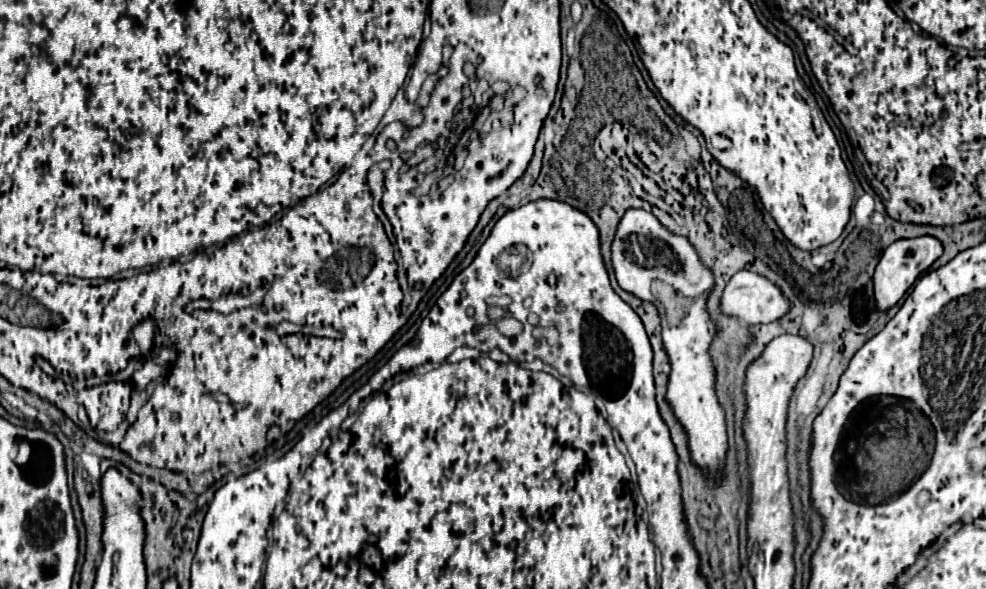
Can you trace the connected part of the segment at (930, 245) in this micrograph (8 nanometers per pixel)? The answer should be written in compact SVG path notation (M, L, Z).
M916 237L894 241L880 257L874 271L874 307L878 311L888 311L896 305L904 293L912 287L916 277L924 273L942 255L942 243L936 237Z

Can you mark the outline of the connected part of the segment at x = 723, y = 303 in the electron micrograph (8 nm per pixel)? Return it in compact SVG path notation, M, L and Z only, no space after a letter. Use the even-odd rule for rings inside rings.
M738 271L736 275L730 277L730 281L724 287L724 293L720 299L720 311L724 315L744 321L746 325L760 325L760 323L770 323L780 319L788 311L788 301L782 295L782 291L766 277L752 271Z

